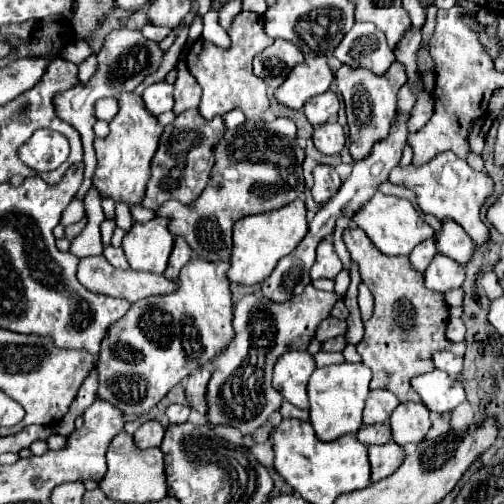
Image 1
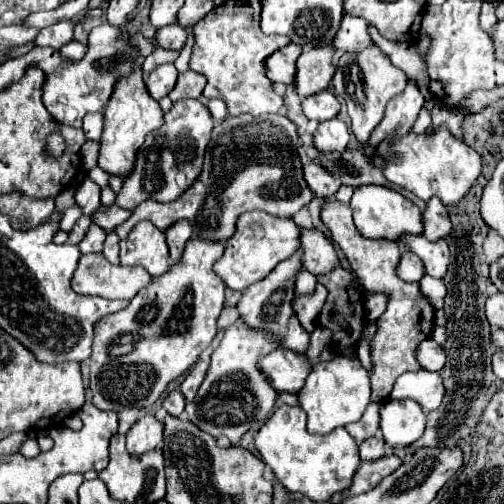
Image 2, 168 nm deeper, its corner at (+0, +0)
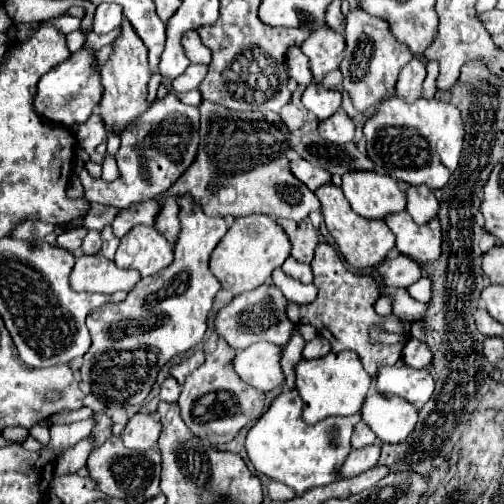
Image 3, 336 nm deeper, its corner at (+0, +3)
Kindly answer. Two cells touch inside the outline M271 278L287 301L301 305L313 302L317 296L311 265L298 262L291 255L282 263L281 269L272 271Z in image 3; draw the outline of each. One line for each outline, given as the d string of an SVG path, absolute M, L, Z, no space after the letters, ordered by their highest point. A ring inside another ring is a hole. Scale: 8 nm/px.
M291 255L282 263L281 269L285 274L289 274L292 278L295 278L295 280L303 282L303 284L313 283L314 275L311 265L298 262L298 260L295 260Z
M282 269L273 270L271 278L274 280L274 284L280 288L287 301L301 305L313 302L317 296L317 288L314 287L313 283L303 284L289 274L285 274Z

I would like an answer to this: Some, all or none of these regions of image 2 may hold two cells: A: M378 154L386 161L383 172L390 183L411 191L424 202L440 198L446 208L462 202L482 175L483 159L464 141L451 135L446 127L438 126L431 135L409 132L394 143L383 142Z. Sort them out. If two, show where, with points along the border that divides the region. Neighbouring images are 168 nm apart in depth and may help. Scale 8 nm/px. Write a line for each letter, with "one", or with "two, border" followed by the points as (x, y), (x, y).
A: one

